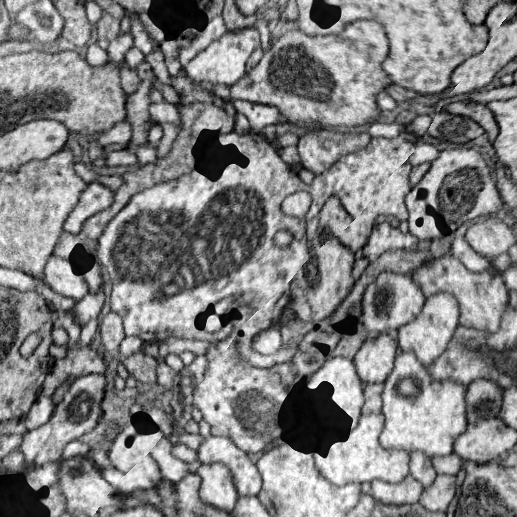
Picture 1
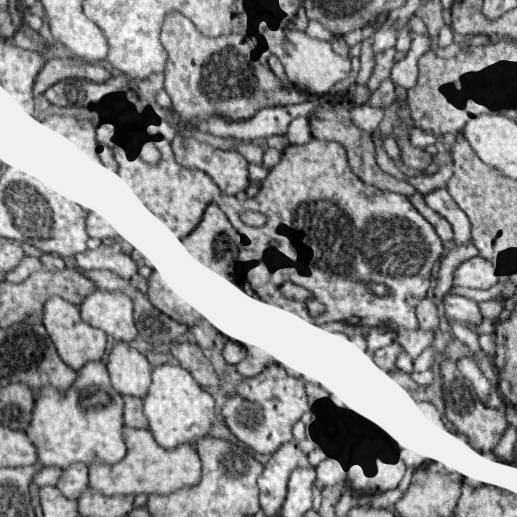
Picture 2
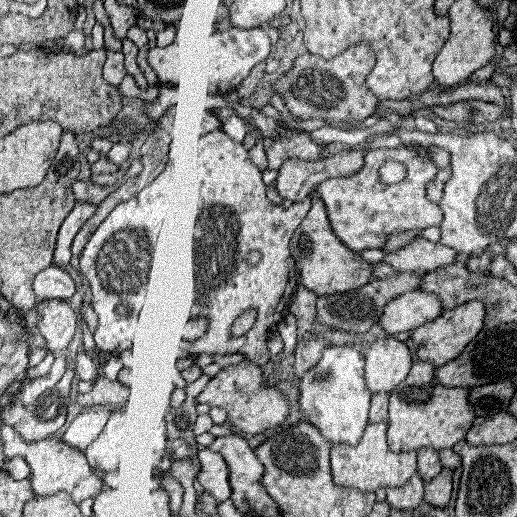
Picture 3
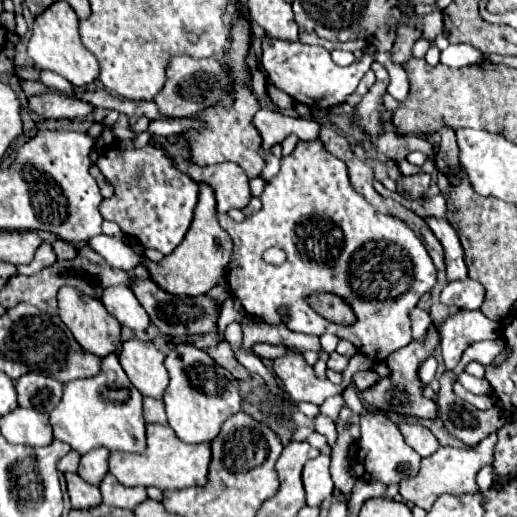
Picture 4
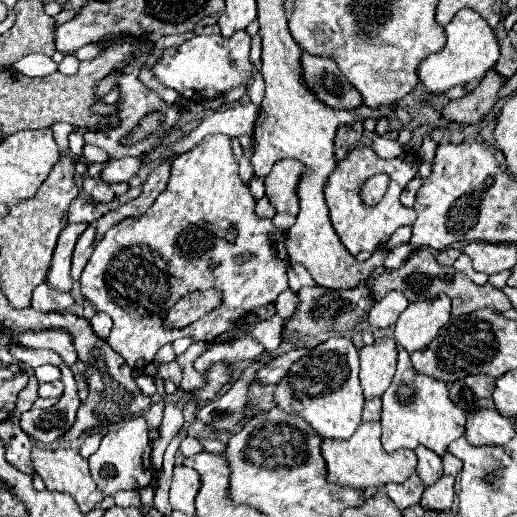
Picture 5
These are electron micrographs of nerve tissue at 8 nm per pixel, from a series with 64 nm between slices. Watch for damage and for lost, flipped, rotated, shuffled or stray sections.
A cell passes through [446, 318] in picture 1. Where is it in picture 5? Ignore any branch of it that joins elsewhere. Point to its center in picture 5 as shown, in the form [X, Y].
[419, 323]

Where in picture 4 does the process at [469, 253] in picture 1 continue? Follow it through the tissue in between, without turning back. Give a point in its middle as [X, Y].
[45, 257]

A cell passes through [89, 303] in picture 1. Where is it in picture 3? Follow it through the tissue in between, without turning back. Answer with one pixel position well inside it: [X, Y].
[58, 323]

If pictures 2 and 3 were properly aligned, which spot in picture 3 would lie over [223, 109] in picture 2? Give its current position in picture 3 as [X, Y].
[311, 121]

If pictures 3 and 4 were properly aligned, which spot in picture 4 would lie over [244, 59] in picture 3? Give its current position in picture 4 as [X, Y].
[281, 67]

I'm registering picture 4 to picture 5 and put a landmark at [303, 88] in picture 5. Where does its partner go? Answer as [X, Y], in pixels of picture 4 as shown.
[210, 93]

